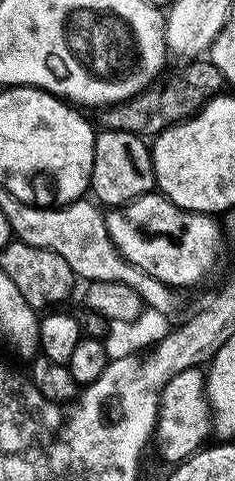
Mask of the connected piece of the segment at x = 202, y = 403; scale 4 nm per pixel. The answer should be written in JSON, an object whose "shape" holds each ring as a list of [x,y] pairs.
{"shape":[[[191,367],[189,369],[183,369],[173,378],[173,380],[167,382],[163,389],[162,396],[160,398],[160,405],[163,412],[158,415],[155,428],[153,431],[155,445],[159,450],[160,456],[170,464],[178,464],[182,461],[186,461],[191,457],[196,450],[202,447],[202,442],[207,434],[210,435],[210,406],[207,403],[206,398],[206,375],[200,367]]]}

